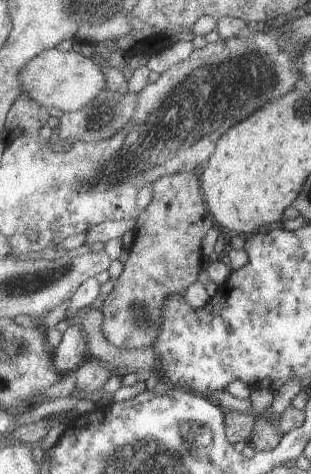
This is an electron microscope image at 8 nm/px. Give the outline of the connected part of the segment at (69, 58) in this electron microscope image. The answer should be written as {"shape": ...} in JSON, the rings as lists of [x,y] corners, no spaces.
{"shape":[[[80,47],[71,51],[63,51],[59,48],[49,49],[32,58],[20,70],[20,79],[24,92],[41,106],[55,107],[64,113],[72,113],[89,105],[107,86],[101,67],[97,62],[93,62],[91,57],[88,57],[86,49]]]}

